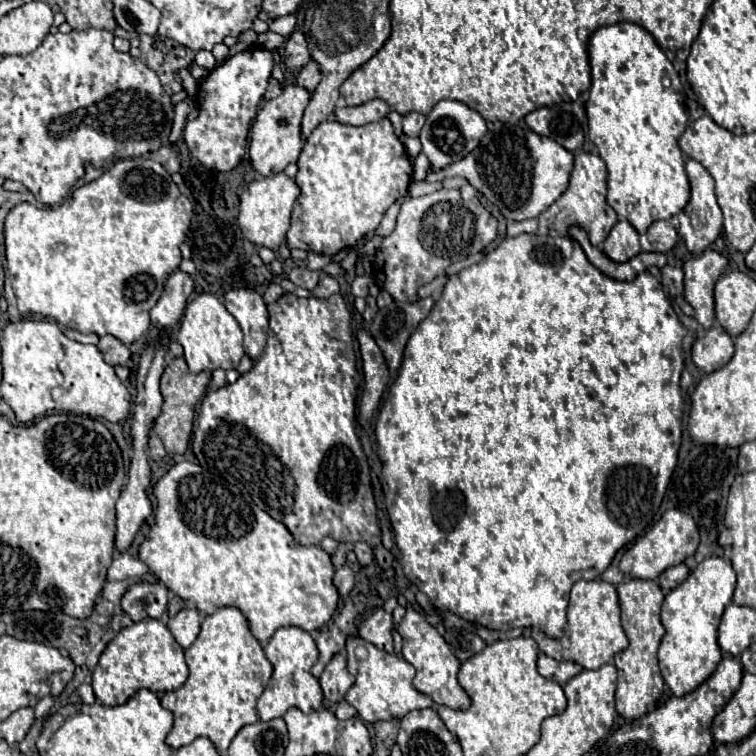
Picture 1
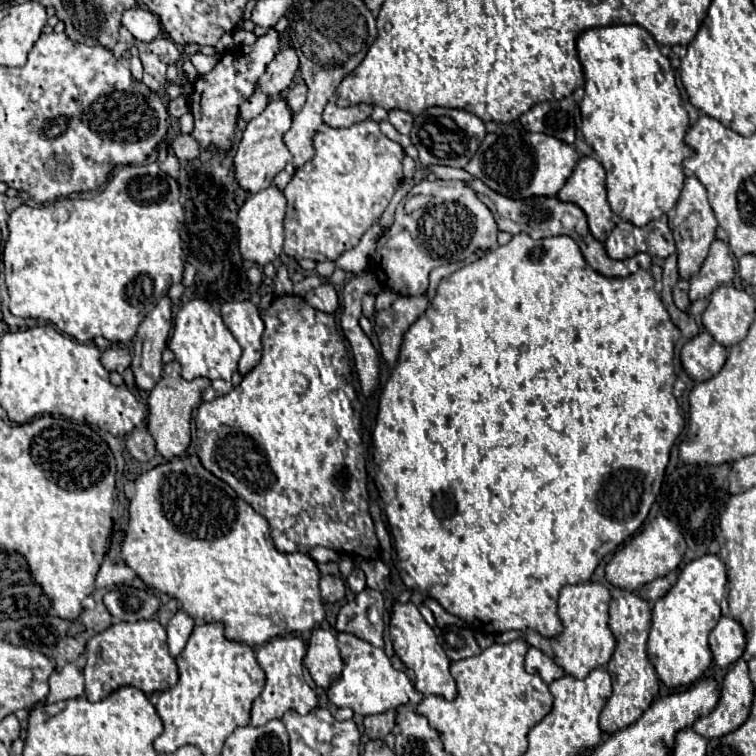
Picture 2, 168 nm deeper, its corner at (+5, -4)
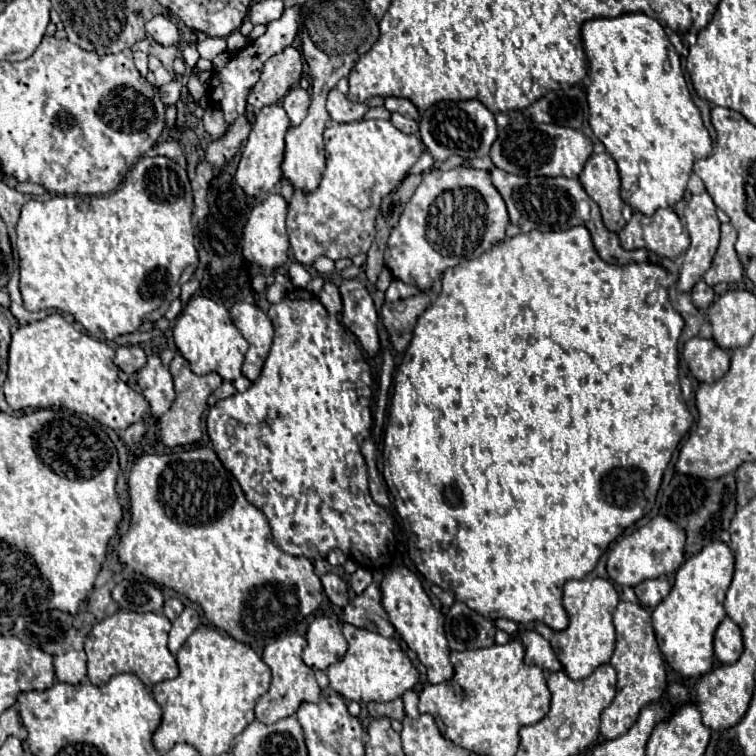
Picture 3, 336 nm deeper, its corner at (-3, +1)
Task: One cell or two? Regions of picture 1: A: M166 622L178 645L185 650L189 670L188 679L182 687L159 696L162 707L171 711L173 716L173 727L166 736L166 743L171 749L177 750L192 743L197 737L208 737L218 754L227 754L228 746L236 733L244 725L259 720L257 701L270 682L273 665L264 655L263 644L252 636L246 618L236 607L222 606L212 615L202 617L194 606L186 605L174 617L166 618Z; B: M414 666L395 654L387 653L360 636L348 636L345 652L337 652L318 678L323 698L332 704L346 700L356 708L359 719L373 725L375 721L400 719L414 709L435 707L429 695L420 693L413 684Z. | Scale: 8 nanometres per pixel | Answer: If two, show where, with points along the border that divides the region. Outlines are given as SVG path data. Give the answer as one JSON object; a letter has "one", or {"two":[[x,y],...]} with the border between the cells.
{"A":{"two":[[202,617],[197,636],[185,650]]},"B":{"two":[[345,652],[346,668],[352,675],[352,683],[343,694],[343,699]]}}

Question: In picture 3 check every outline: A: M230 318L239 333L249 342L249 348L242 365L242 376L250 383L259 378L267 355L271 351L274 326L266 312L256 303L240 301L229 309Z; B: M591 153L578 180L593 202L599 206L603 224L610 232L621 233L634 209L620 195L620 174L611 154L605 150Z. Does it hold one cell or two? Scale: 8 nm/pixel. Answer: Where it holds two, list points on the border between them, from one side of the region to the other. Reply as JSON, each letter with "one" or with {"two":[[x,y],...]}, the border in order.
{"A":"one","B":"one"}

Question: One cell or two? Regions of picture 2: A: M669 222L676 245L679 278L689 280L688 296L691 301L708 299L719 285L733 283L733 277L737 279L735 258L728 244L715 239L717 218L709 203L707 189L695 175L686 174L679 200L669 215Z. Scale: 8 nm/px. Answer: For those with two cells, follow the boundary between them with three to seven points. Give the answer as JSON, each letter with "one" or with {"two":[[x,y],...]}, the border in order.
{"A":{"two":[[716,240],[708,248],[698,271],[687,279]]}}

